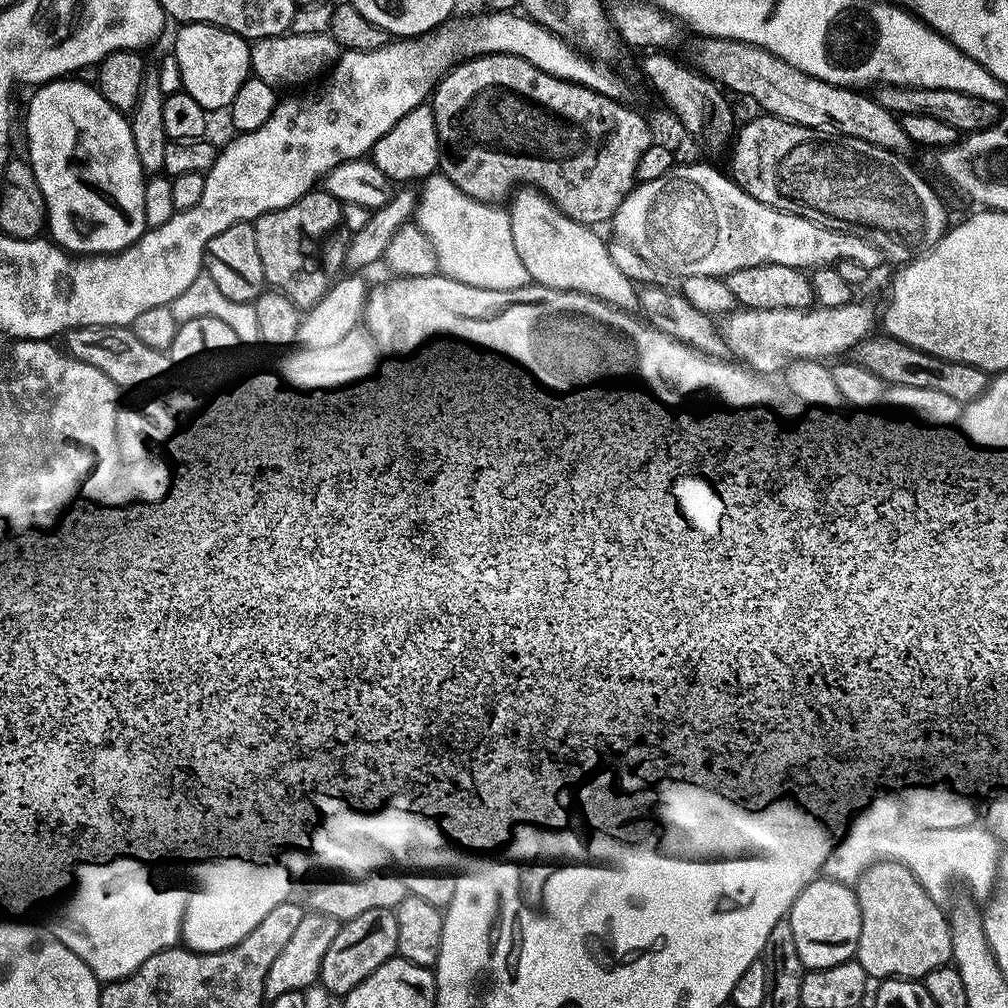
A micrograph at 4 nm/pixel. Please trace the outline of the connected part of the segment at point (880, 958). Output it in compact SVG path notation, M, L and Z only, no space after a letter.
M876 865L854 889L862 910L861 942L855 959L873 981L920 982L934 970L953 963L949 917L906 866Z

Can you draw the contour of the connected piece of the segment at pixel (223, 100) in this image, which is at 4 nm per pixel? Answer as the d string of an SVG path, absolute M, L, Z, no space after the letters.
M186 24L176 36L174 55L178 66L182 66L184 91L198 102L209 114L231 109L238 90L253 75L252 47L249 41L238 34L215 28L209 24Z

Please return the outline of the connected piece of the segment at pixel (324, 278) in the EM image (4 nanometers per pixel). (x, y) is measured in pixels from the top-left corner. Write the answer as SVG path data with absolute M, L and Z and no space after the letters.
M313 190L294 206L260 217L255 225L267 287L286 294L301 310L318 306L346 268L349 237L344 227L344 205L327 190Z

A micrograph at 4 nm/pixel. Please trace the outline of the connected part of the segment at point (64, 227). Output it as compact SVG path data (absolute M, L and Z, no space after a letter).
M65 78L45 83L28 108L27 159L42 186L48 207L47 231L65 252L77 258L119 256L149 231L146 222L146 173L134 150L134 134L129 117L114 110L99 87L83 84L80 78Z

